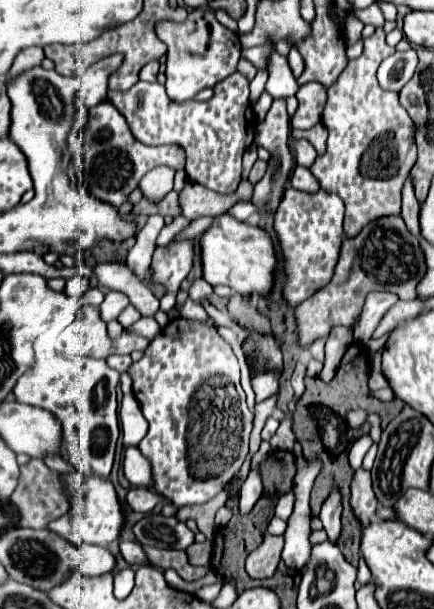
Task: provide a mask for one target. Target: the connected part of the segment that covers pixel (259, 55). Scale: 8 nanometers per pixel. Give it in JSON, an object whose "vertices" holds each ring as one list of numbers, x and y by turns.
{"vertices":[[270,44,258,46,258,48,246,48,246,50,242,50,242,58,252,62,256,68,266,68,266,54,270,48,272,48]]}

